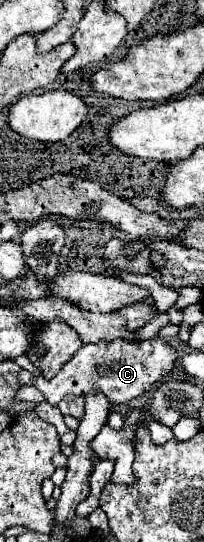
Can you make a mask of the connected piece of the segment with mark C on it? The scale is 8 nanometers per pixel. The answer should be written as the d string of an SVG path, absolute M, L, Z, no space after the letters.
M148 339L148 341L112 341L112 345L82 345L76 355L60 369L54 379L34 377L28 371L20 371L22 385L34 385L44 393L48 403L58 405L66 395L88 395L92 391L102 391L112 405L128 403L144 395L144 391L158 385L172 369L178 359L178 351L170 347L164 339Z

